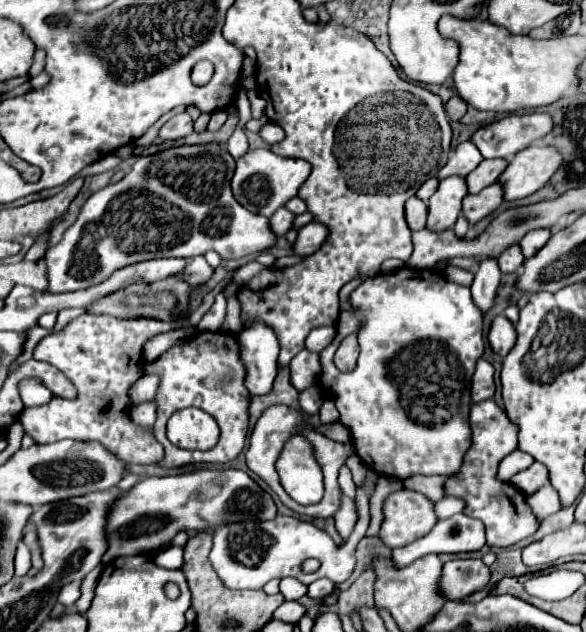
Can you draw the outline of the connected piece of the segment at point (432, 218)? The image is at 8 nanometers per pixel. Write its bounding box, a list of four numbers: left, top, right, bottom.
[426,176,466,232]

